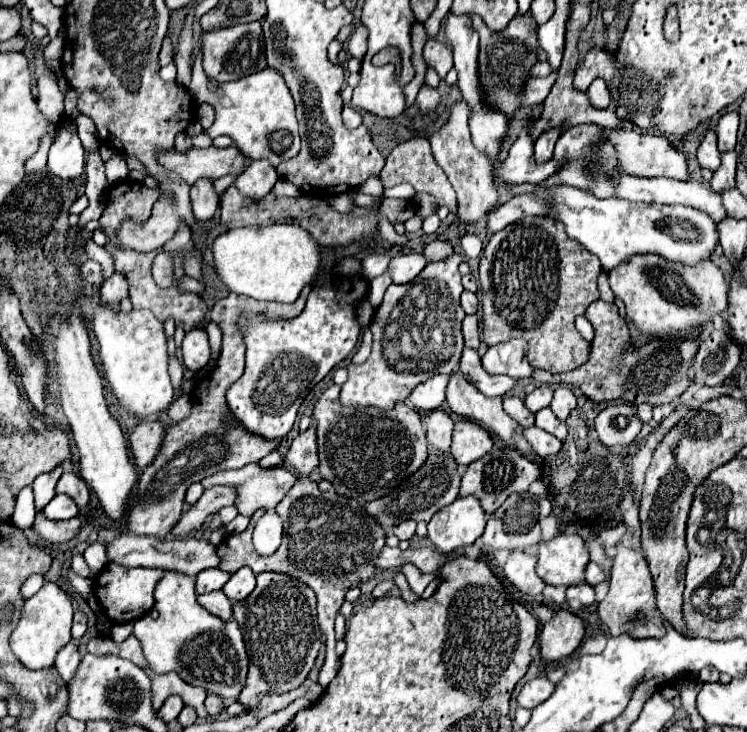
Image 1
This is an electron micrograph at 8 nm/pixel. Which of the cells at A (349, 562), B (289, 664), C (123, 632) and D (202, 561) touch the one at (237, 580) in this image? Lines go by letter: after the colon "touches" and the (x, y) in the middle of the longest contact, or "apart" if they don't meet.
A: touches (246, 566)
B: touches (250, 593)
C: apart
D: apart

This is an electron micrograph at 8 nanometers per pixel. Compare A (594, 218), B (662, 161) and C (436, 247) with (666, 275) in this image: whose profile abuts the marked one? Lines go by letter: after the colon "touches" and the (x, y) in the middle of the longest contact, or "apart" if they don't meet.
A: touches (662, 258)
B: apart
C: apart

